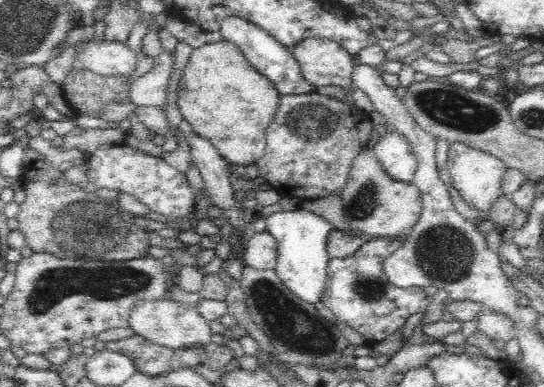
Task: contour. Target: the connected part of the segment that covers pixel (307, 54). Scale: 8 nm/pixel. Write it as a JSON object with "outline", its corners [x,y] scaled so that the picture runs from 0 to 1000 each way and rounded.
{"outline":[[[564,96],[533,124],[551,168],[555,196],[574,222],[618,222],[640,227],[647,220],[649,152],[621,111],[608,101]]]}

